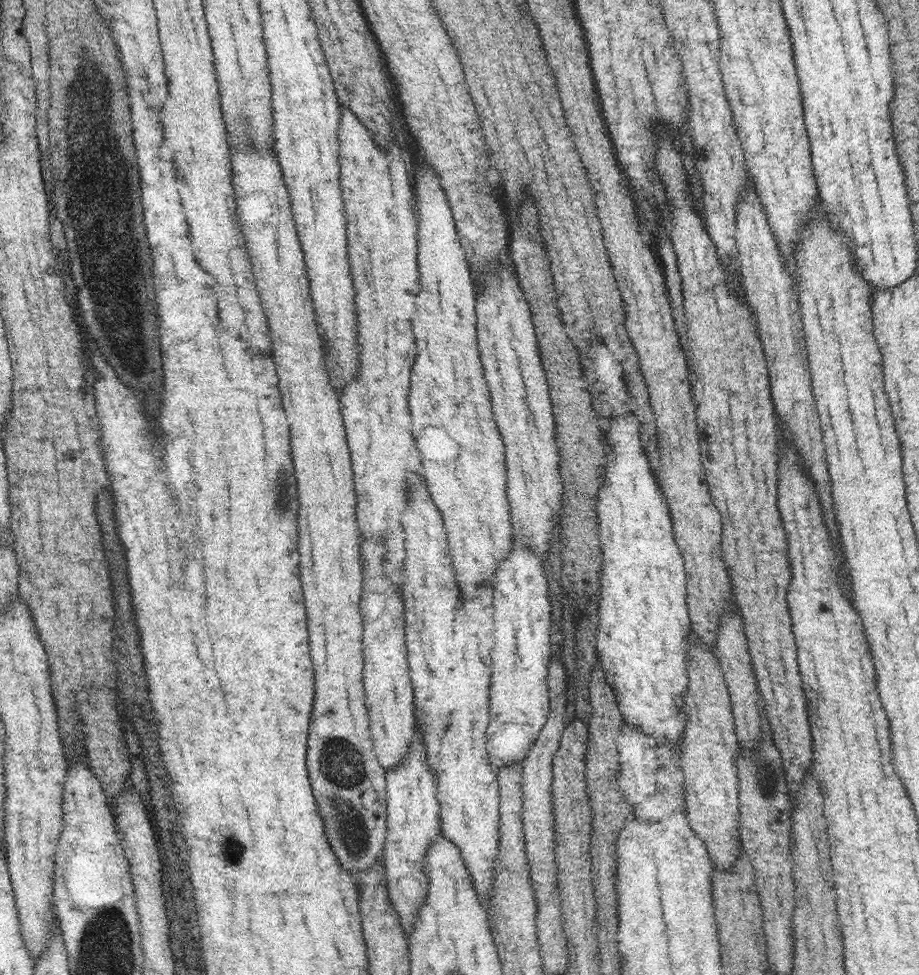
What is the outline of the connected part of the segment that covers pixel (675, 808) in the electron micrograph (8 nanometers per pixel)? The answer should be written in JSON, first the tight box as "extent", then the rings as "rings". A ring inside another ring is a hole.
{"extent":[635,772,685,821],"rings":[[[659,772],[658,790],[646,798],[646,804],[635,809],[635,816],[644,821],[659,821],[668,818],[672,813],[685,810],[684,772]]]}

